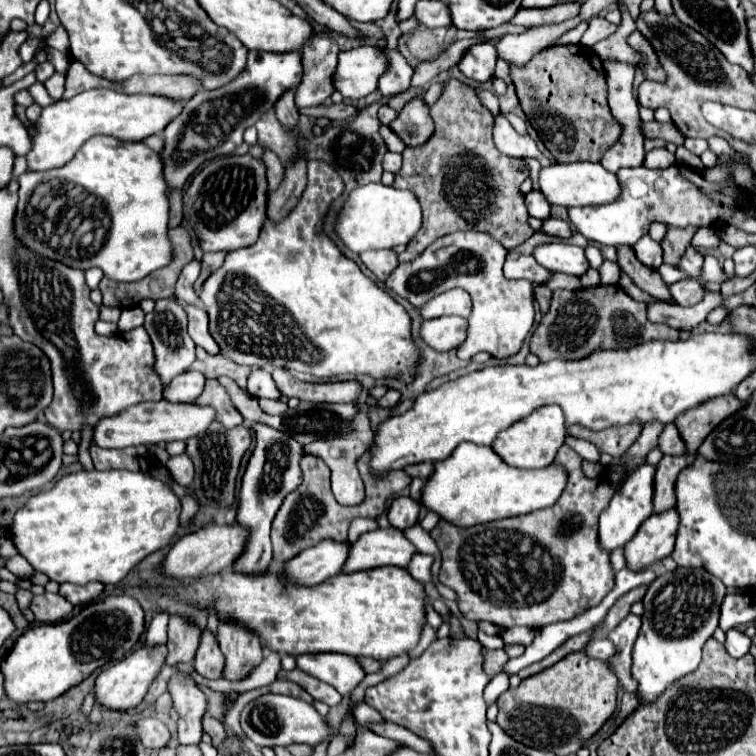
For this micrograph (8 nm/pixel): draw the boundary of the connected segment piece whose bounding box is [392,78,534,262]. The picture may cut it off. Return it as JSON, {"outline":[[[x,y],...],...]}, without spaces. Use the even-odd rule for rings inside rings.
{"outline":[[[452,78],[452,80],[444,82],[438,102],[430,108],[430,116],[436,124],[432,138],[420,148],[404,150],[402,170],[396,174],[396,180],[392,184],[396,188],[410,190],[412,194],[416,194],[420,206],[422,206],[422,228],[408,242],[406,250],[402,254],[398,254],[398,260],[410,262],[418,254],[422,254],[424,248],[430,246],[436,238],[442,238],[442,236],[458,232],[458,230],[480,230],[480,232],[492,234],[492,238],[502,242],[502,246],[506,246],[508,250],[514,250],[516,246],[520,246],[524,240],[528,240],[534,234],[534,230],[528,226],[530,216],[524,206],[524,196],[518,192],[520,184],[528,178],[528,168],[522,158],[506,156],[494,146],[492,128],[494,128],[496,114],[492,114],[480,102],[478,92],[472,86]]]}

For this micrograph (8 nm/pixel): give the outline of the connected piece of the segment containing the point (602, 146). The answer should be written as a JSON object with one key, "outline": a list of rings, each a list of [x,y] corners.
{"outline":[[[550,46],[542,52],[538,52],[528,64],[516,66],[510,64],[510,76],[516,86],[516,94],[520,100],[520,106],[532,124],[532,128],[538,132],[544,146],[550,150],[550,154],[556,158],[556,162],[600,162],[602,154],[618,142],[622,134],[620,122],[612,116],[608,102],[606,102],[606,84],[604,84],[604,70],[600,58],[594,54],[594,50],[586,46]]]}

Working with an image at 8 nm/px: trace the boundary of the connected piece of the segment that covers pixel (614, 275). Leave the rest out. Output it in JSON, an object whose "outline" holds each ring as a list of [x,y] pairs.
{"outline":[[[604,260],[604,264],[600,266],[602,284],[616,284],[616,282],[618,282],[618,274],[620,274],[620,266],[618,266],[616,262]]]}

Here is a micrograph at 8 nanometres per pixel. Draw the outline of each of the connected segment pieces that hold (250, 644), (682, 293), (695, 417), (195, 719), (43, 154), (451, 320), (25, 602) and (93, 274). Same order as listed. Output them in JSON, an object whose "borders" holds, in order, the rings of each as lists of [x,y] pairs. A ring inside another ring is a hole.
{"borders":[[[[220,622],[218,626],[218,644],[226,658],[224,678],[226,680],[244,680],[264,658],[260,638],[250,634],[250,630],[234,626],[234,622]]],[[[680,280],[680,282],[674,282],[670,288],[670,294],[674,298],[676,304],[680,306],[692,306],[692,304],[698,304],[702,298],[704,298],[704,290],[700,290],[702,286],[694,280]]],[[[732,392],[720,398],[710,398],[708,402],[680,414],[680,418],[676,418],[676,426],[688,446],[688,454],[696,454],[704,438],[724,422],[724,418],[736,414],[736,410],[742,410],[746,404],[746,400],[736,398]]],[[[188,680],[188,686],[184,686],[182,692],[174,692],[172,702],[180,714],[180,720],[178,720],[180,744],[198,746],[202,740],[200,718],[206,710],[206,696],[200,692],[200,688],[194,682]]],[[[108,88],[86,90],[70,100],[58,100],[56,104],[42,110],[38,120],[38,136],[32,138],[34,148],[30,150],[28,168],[30,170],[52,170],[60,168],[74,158],[74,154],[82,148],[82,144],[96,136],[106,134],[118,140],[144,140],[152,134],[158,134],[168,126],[176,114],[184,108],[184,102],[172,102],[172,98],[160,98],[152,94],[120,94]]],[[[442,316],[434,320],[426,320],[422,324],[422,338],[428,346],[432,346],[438,352],[448,352],[452,348],[458,348],[468,330],[468,320],[460,316]]],[[[18,590],[16,594],[16,602],[18,602],[18,608],[20,608],[20,612],[24,614],[24,618],[28,620],[28,622],[34,622],[34,614],[30,612],[30,598],[32,598],[32,592],[30,590]]],[[[90,268],[87,271],[85,271],[85,280],[86,280],[86,284],[87,286],[93,290],[98,288],[98,285],[101,281],[101,279],[103,278],[104,274],[102,272],[102,270],[100,270],[99,268]]]]}

